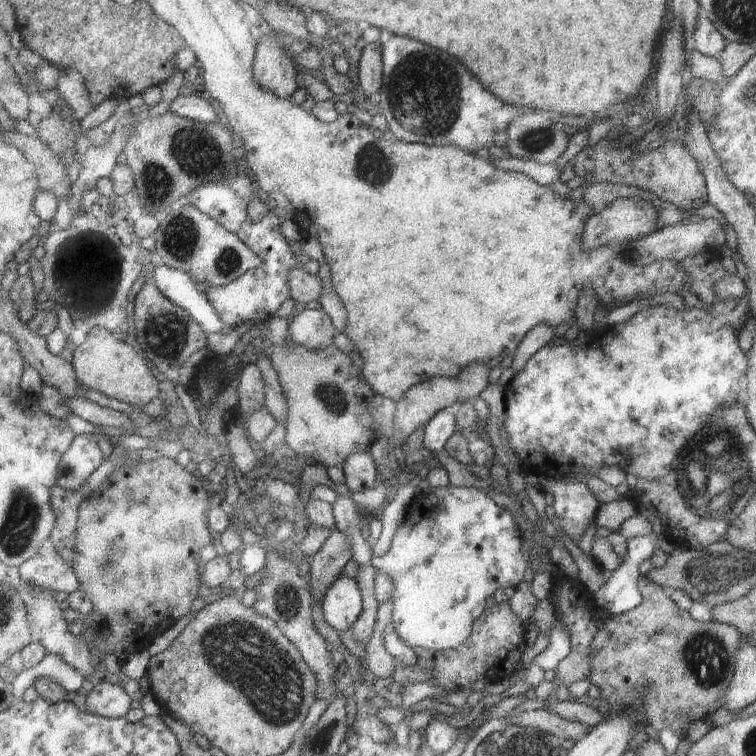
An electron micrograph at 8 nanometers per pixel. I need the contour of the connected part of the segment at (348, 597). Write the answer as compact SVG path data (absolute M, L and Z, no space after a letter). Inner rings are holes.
M341 575L327 589L322 610L326 622L339 634L351 630L363 610L363 596L355 579Z

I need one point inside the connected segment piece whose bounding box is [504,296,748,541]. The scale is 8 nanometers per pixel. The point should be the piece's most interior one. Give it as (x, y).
(636, 403)

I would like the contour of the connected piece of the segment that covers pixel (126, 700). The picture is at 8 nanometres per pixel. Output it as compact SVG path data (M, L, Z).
M103 681L94 686L86 697L86 709L94 715L109 718L127 716L131 710L131 696L116 682Z

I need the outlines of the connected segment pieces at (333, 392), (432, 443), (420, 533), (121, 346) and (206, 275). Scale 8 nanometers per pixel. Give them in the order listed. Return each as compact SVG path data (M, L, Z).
M282 318L271 319L263 325L268 328L267 334L273 344L272 363L290 406L286 422L288 450L299 457L309 457L315 464L324 467L340 467L345 458L353 453L369 453L369 446L382 439L378 434L380 426L372 415L372 403L377 394L374 388L364 379L361 368L353 364L348 353L342 352L337 346L311 350L305 346L293 345L288 331L289 325L289 319Z
M452 409L438 412L425 426L423 451L442 451L457 430L456 416Z
M450 484L447 487L434 488L433 492L429 493L429 496L427 493L420 493L420 495L413 498L410 505L406 507L401 524L393 536L389 551L383 556L373 556L371 558L371 565L376 570L382 570L386 575L389 575L389 578L395 583L396 589L393 598L393 615L390 627L395 629L402 640L413 650L421 648L441 652L461 646L472 633L473 625L476 623L476 620L487 608L487 598L495 594L497 588L511 587L515 589L518 584L524 581L523 578L525 578L527 568L531 568L531 558L525 558L527 552L523 554L521 548L523 548L523 538L514 516L504 511L483 489L479 487L469 487L467 485L458 487L457 485Z
M106 328L90 330L84 343L73 351L71 364L76 370L76 378L83 387L102 392L109 398L143 407L159 394L159 381L147 366L147 359L135 353L131 341L120 341Z
M193 204L177 207L160 223L159 230L154 234L155 247L161 260L168 267L186 272L191 275L193 282L198 286L224 287L235 282L248 270L261 265L261 258L255 254L236 234L229 232L213 217L207 216Z

